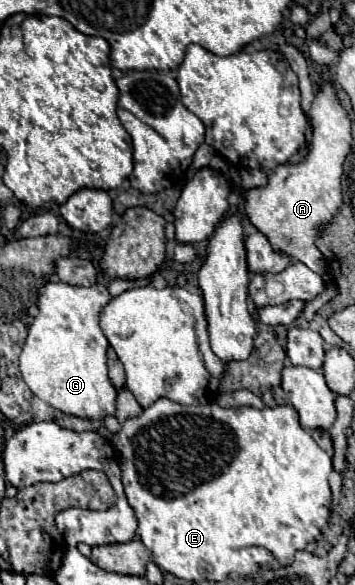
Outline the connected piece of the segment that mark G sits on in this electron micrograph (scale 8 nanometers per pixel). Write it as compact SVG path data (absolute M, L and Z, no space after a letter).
M47 282L39 290L39 316L29 326L19 368L31 392L61 412L93 420L103 420L115 412L117 390L107 376L109 342L99 328L99 312L109 300L111 296L103 284L85 288Z

